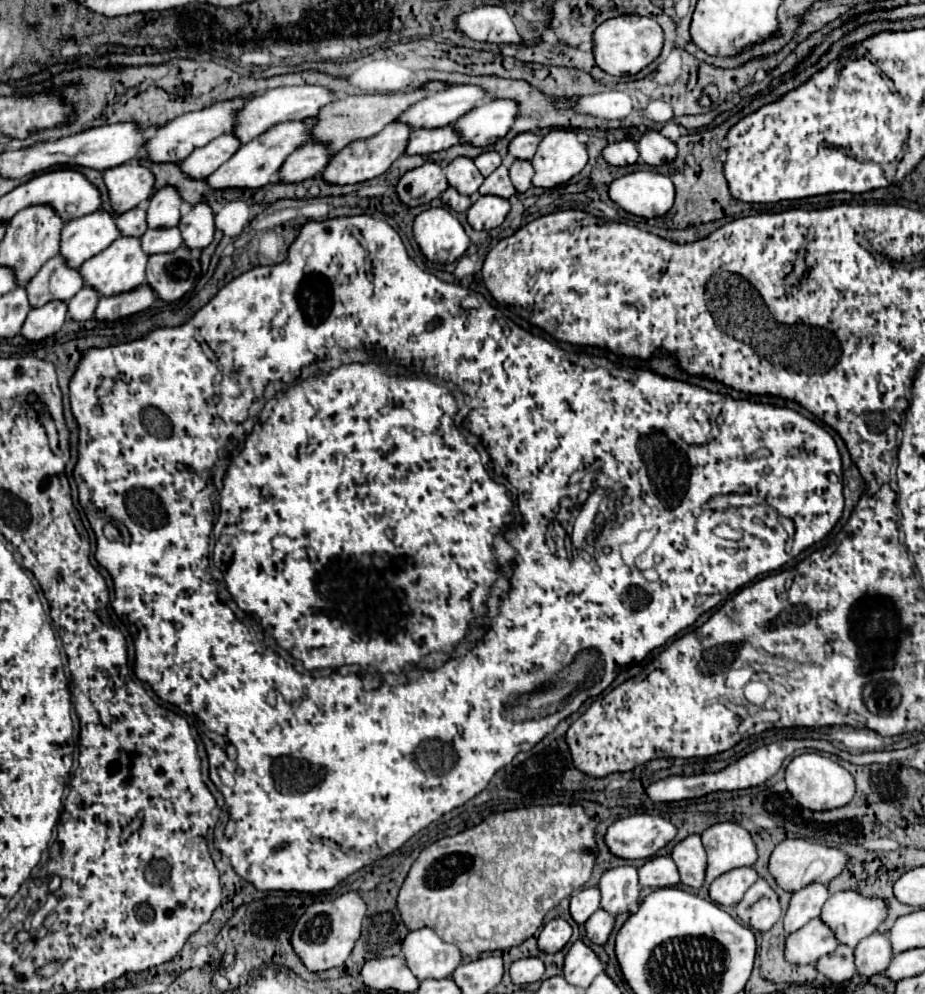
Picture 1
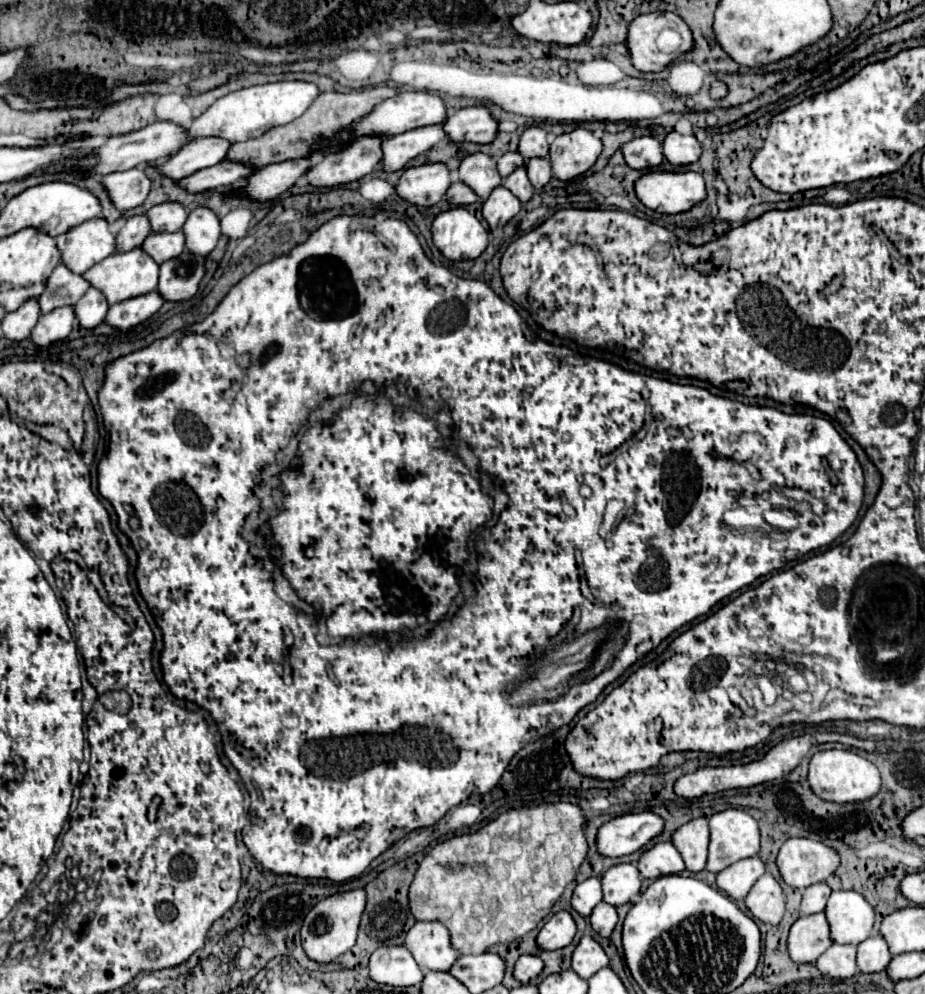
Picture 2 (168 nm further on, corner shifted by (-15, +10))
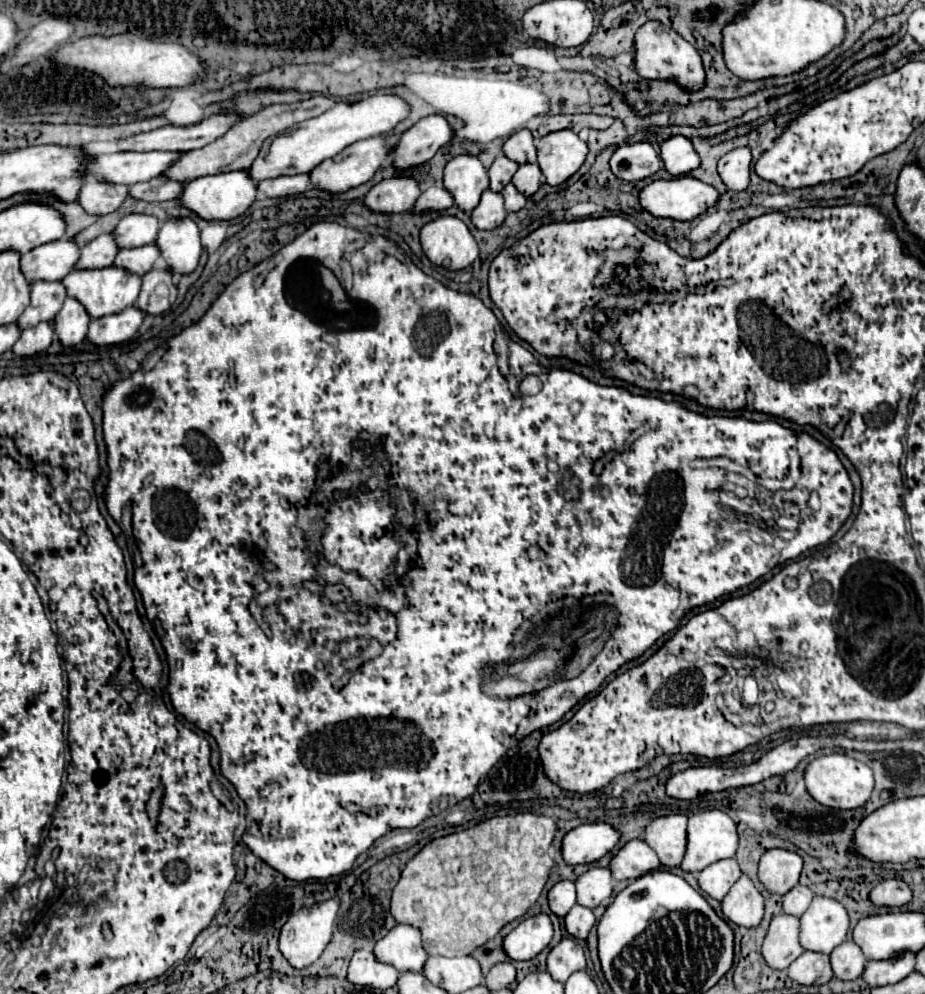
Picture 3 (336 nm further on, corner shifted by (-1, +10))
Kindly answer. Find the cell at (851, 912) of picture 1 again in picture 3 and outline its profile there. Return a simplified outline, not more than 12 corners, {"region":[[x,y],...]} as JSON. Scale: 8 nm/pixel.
{"region":[[814,896],[800,916],[804,950],[830,954],[848,934],[846,908]]}

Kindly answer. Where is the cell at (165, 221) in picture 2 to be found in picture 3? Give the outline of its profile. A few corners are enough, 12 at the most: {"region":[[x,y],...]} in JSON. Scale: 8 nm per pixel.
{"region":[[146,214],[124,216],[114,228],[118,250],[156,240],[160,222]]}

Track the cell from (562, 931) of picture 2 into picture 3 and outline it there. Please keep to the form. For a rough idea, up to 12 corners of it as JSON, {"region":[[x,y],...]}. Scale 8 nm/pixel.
{"region":[[546,914],[520,922],[502,938],[508,958],[532,960],[552,940]]}

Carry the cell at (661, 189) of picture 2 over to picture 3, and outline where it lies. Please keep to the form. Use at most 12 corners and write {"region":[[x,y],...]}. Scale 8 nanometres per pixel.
{"region":[[692,176],[656,180],[640,204],[658,218],[688,220],[720,192]]}

